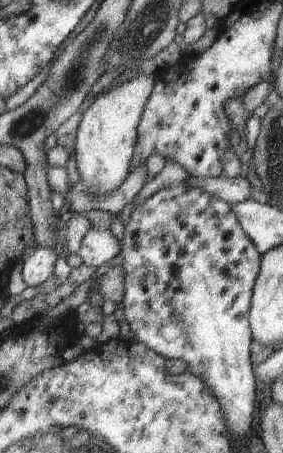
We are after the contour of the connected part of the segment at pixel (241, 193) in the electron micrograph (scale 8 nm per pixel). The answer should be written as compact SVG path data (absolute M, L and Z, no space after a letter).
M244 175L229 178L228 176L220 176L219 178L200 179L191 177L188 184L194 188L200 188L202 192L208 192L216 198L222 198L225 202L238 204L244 200L252 200L252 187L250 182Z

